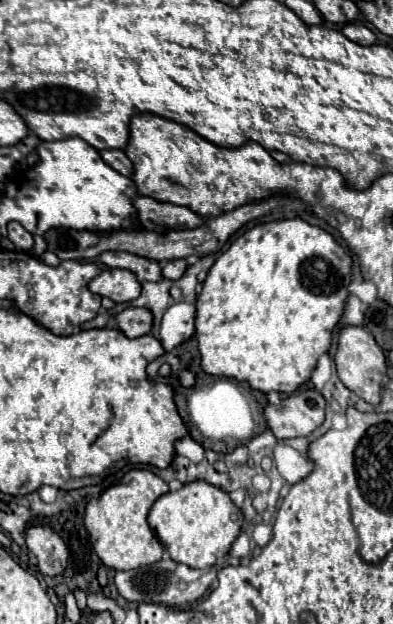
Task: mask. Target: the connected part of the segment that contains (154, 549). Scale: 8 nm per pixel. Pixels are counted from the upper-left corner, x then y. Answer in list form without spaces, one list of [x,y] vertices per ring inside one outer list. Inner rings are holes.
[[[129,470],[121,482],[88,502],[85,509],[85,528],[89,532],[93,550],[105,566],[115,570],[135,570],[141,566],[151,566],[163,558],[165,548],[151,530],[147,514],[153,502],[165,492],[169,492],[167,482],[151,470]]]

